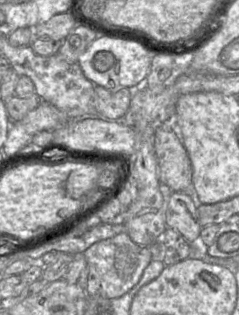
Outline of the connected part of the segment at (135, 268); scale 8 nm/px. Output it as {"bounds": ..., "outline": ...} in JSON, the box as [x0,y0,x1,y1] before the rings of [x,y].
{"bounds":[83,233,152,299],"outline":[[[127,233],[96,242],[83,254],[88,266],[86,296],[100,296],[107,299],[118,298],[133,288],[152,260],[150,248],[136,244]]]}

